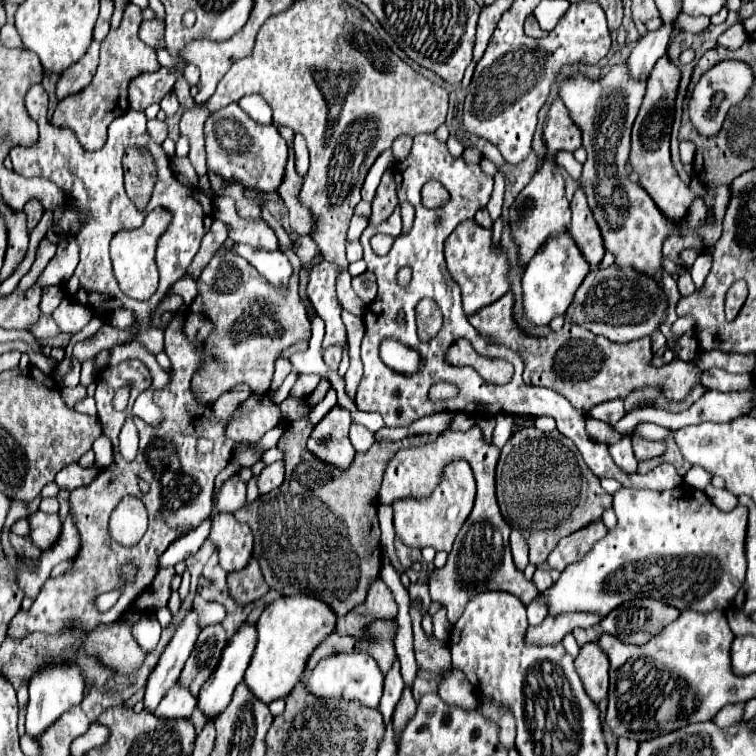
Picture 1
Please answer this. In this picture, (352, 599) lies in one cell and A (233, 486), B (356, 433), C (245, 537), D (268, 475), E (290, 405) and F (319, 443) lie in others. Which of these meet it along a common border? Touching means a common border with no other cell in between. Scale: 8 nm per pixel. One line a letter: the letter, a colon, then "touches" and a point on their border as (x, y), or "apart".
A: touches (240, 508)
B: touches (368, 448)
C: touches (250, 529)
D: touches (281, 483)
E: touches (298, 419)
F: touches (324, 460)

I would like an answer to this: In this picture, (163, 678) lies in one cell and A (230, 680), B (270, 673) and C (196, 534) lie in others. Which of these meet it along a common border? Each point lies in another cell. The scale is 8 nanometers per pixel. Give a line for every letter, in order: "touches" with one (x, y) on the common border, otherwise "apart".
A: apart
B: apart
C: apart

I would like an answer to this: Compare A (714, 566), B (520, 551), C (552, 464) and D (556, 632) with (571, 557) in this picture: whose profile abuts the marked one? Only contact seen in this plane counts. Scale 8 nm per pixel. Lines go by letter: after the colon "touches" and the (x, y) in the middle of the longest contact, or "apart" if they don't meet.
A: touches (586, 554)
B: apart
C: touches (567, 535)
D: apart

